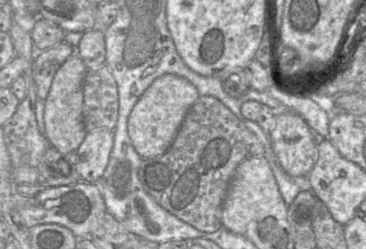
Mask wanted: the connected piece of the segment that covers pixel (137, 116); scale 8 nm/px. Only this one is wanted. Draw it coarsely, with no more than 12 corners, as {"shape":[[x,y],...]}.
{"shape":[[165,74],[141,95],[128,135],[142,159],[164,154],[200,97]]}

